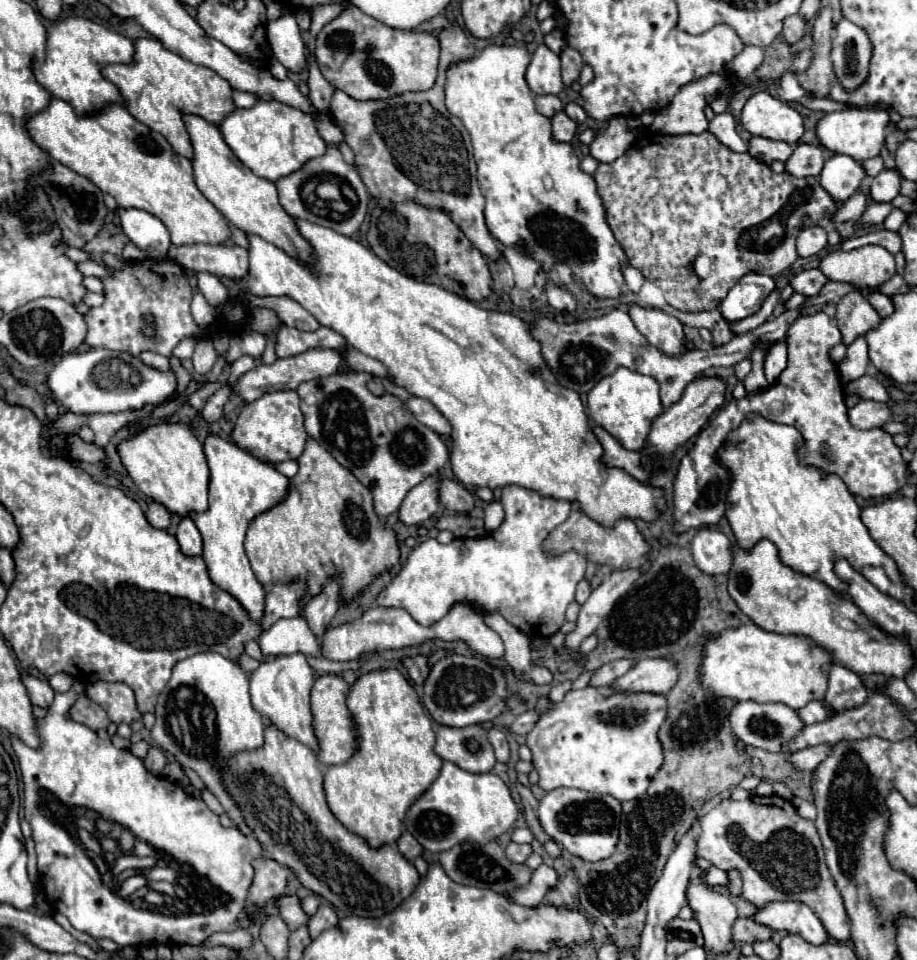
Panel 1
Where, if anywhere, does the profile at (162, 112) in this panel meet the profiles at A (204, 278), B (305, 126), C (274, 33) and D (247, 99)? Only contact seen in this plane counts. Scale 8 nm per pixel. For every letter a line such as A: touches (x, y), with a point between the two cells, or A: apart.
A: apart
B: touches (224, 117)
C: apart
D: touches (232, 99)

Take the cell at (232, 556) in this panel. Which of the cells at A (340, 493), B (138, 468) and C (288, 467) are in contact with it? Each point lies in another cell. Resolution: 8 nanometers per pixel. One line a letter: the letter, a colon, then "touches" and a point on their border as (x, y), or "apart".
A: touches (246, 531)
B: touches (208, 481)
C: touches (277, 471)

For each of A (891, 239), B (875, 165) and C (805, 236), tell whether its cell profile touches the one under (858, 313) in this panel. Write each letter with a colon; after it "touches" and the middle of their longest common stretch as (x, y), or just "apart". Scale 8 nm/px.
A: apart
B: apart
C: apart

